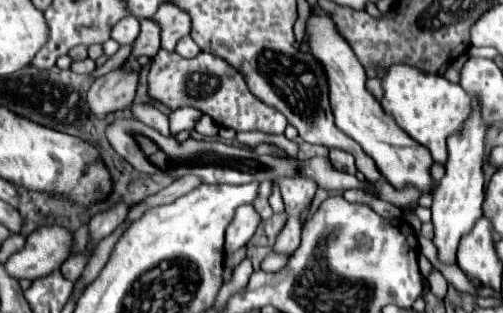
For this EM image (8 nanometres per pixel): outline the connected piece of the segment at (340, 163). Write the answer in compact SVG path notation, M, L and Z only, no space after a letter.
M330 149L330 163L332 163L334 169L350 173L350 175L356 175L356 171L358 171L354 157L346 151L340 151L340 149Z

